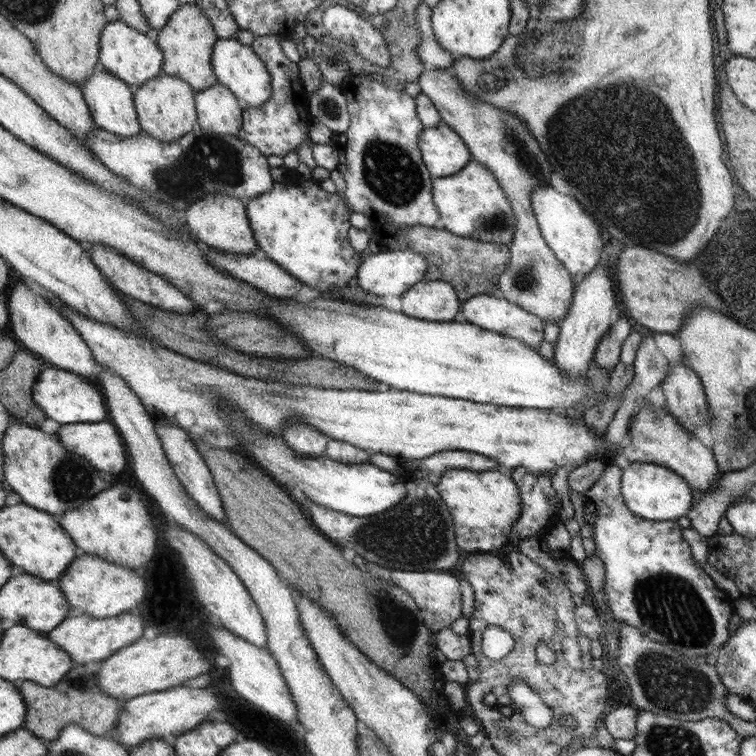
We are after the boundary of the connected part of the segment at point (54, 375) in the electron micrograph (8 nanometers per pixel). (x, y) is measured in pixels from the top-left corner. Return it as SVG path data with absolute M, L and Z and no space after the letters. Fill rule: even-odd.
M47 366L37 378L33 398L37 405L45 411L48 419L60 425L76 424L76 422L102 422L108 416L104 397L96 388L84 380L84 377L58 367Z

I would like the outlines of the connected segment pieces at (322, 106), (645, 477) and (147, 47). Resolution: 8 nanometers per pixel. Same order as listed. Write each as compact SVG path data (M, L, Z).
M323 79L316 92L310 94L309 111L313 119L325 124L330 130L333 130L334 134L345 133L352 124L348 99L345 97L343 86L330 84L326 79Z
M633 461L623 464L621 493L626 506L634 514L655 521L676 521L680 516L687 516L694 506L694 496L689 482L677 471L658 463Z
M120 20L108 22L100 36L100 64L116 78L132 88L144 85L152 78L162 74L164 54L160 45L142 31L136 30Z

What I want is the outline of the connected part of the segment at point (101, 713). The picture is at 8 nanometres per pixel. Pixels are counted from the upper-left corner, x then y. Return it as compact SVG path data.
M90 662L86 666L76 666L65 674L64 680L52 687L44 687L31 681L18 683L22 696L28 707L27 716L21 728L33 731L45 742L56 741L65 726L76 724L84 727L90 734L107 735L112 730L120 714L124 710L125 700L112 698L102 692L101 680L97 678L97 670L102 662Z

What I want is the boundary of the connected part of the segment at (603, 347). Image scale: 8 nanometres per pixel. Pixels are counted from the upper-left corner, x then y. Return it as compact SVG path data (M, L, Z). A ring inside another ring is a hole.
M623 314L622 318L612 323L612 328L600 339L594 353L594 362L600 370L610 375L621 358L621 346L626 337L633 332L634 322Z

